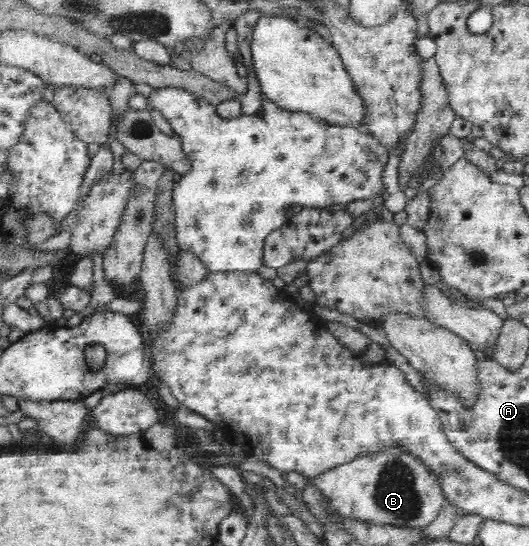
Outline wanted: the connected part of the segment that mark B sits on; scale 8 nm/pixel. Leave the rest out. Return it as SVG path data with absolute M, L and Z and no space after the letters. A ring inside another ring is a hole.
M398 443L356 456L356 460L336 465L312 479L314 479L314 485L329 500L329 505L336 516L366 526L410 528L411 530L424 528L438 516L446 502L438 473L432 471L428 464L420 459L420 456L416 456L410 449Z

